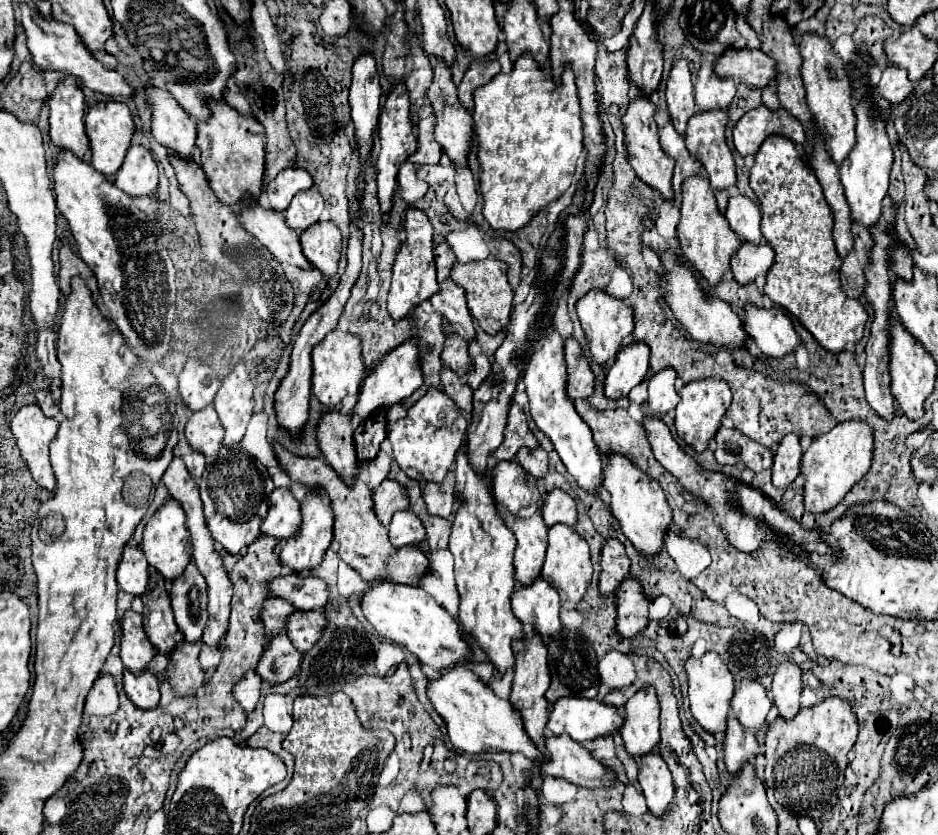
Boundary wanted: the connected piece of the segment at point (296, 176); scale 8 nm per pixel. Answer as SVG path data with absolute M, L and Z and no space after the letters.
M285 168L267 184L269 202L273 210L281 212L289 206L291 198L299 190L307 190L311 186L313 186L313 178L309 176L309 172L305 172L303 168Z

